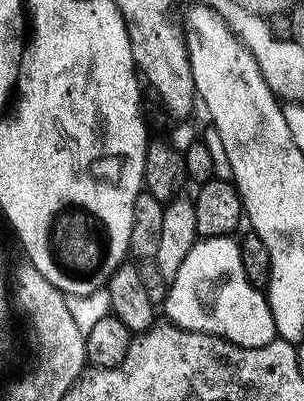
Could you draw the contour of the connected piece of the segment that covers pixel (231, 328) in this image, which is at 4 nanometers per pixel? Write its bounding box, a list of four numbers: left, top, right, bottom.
[162,237,277,348]

